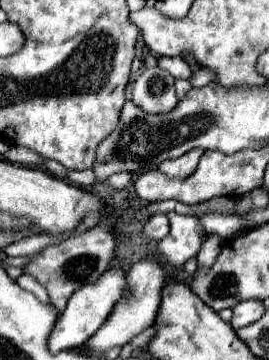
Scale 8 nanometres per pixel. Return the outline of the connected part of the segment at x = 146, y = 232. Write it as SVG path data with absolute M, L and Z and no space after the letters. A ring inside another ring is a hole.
M165 214L151 216L143 226L143 236L151 240L161 240L167 236L167 232L169 232L169 220Z

